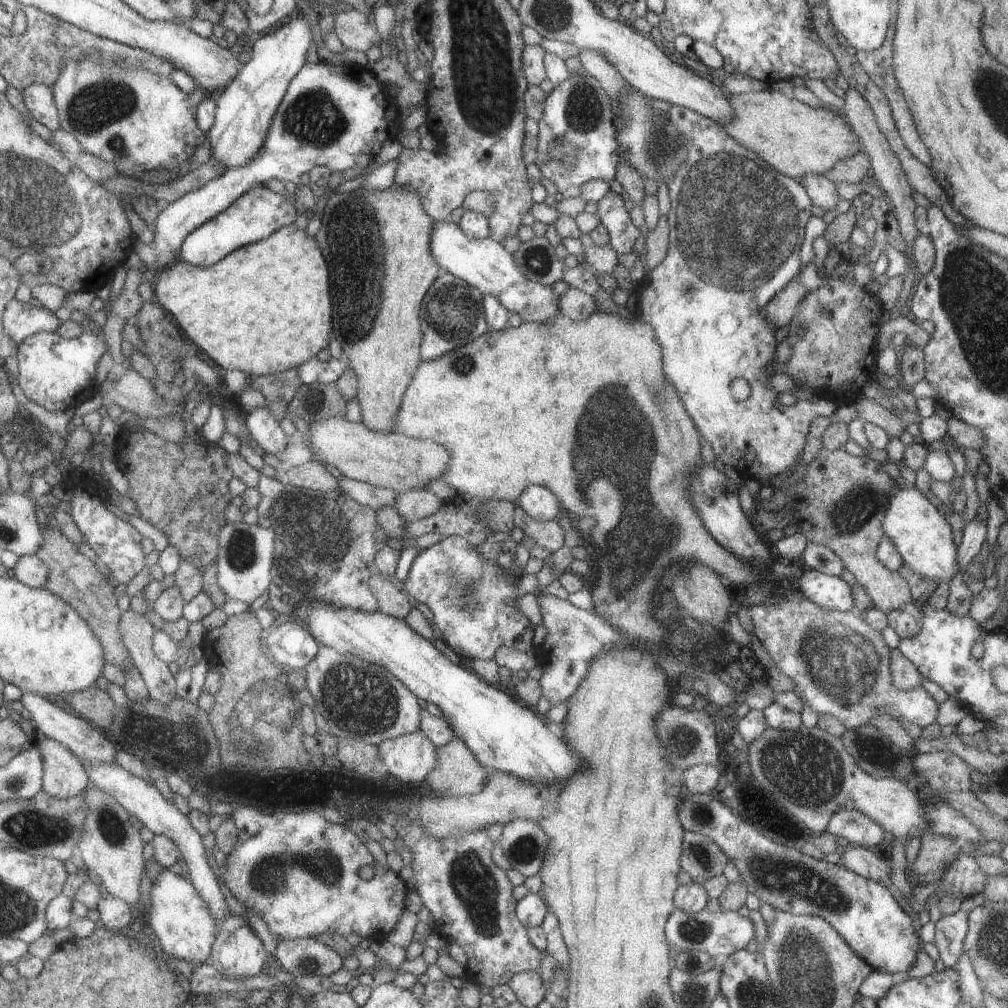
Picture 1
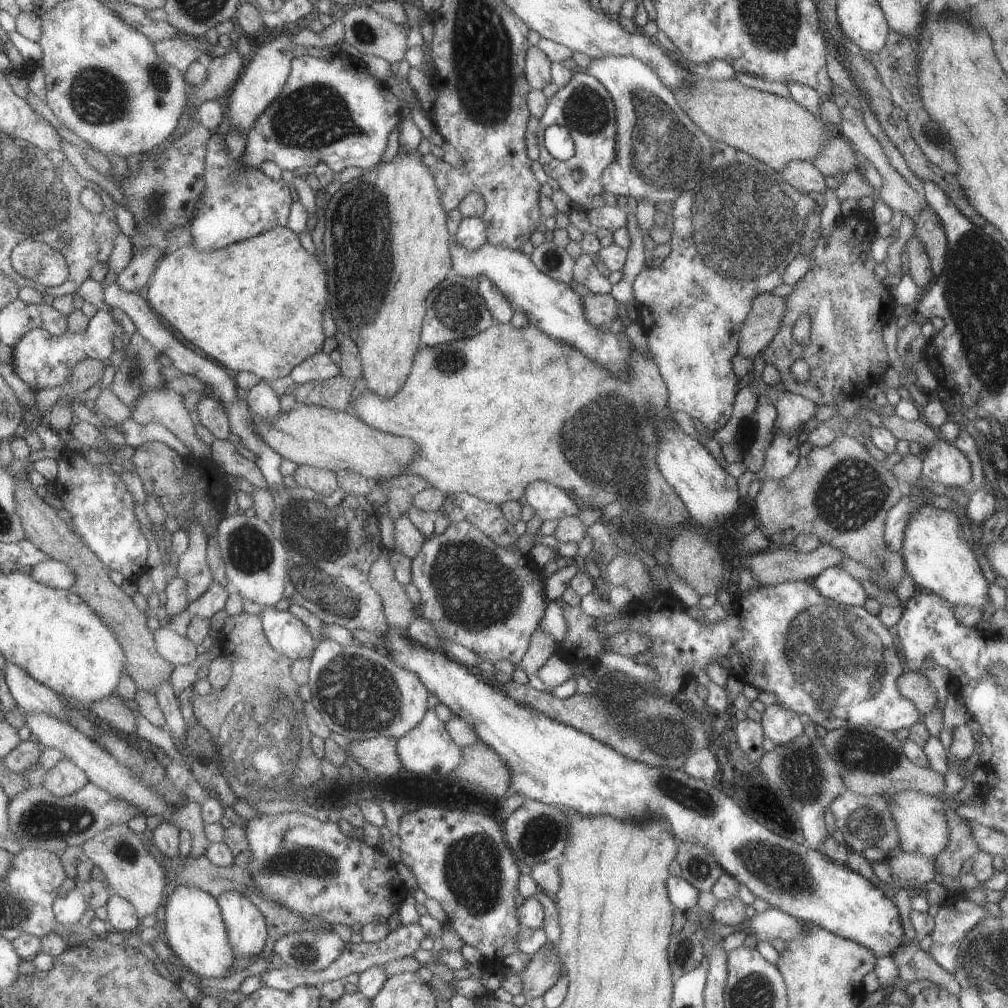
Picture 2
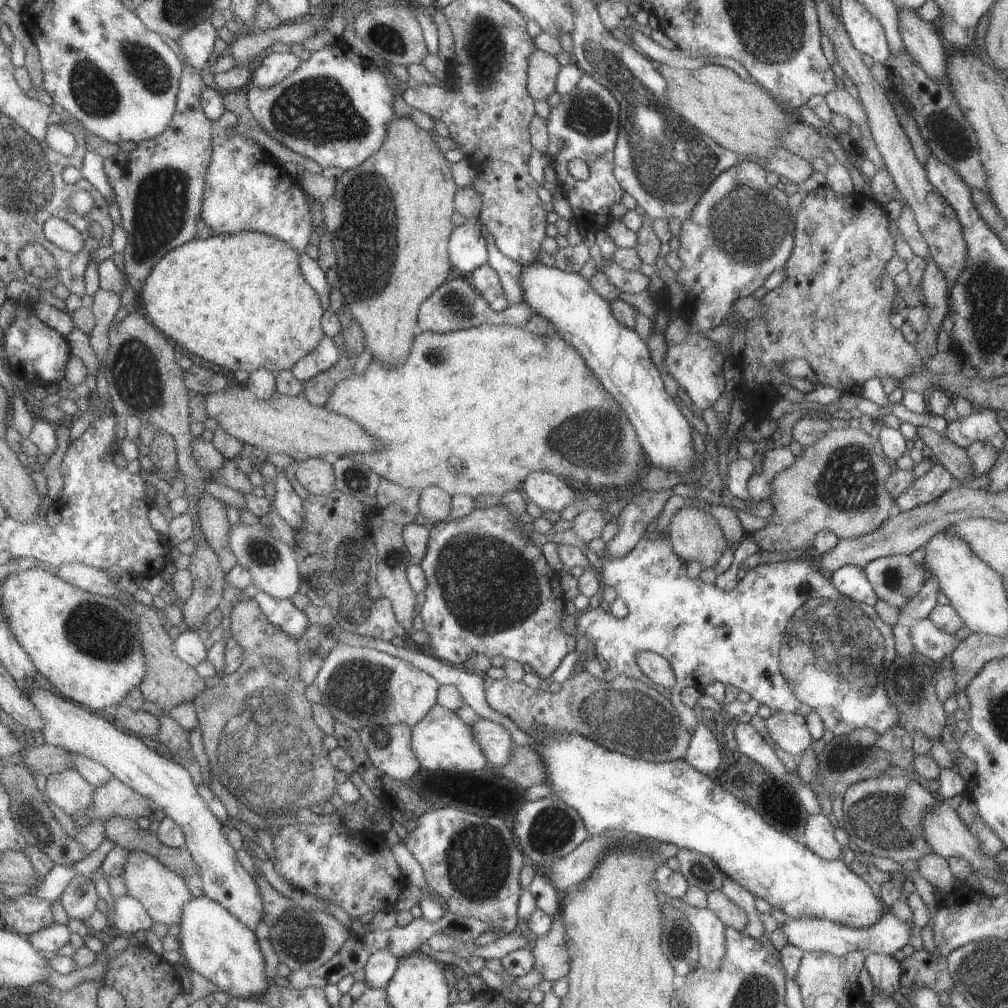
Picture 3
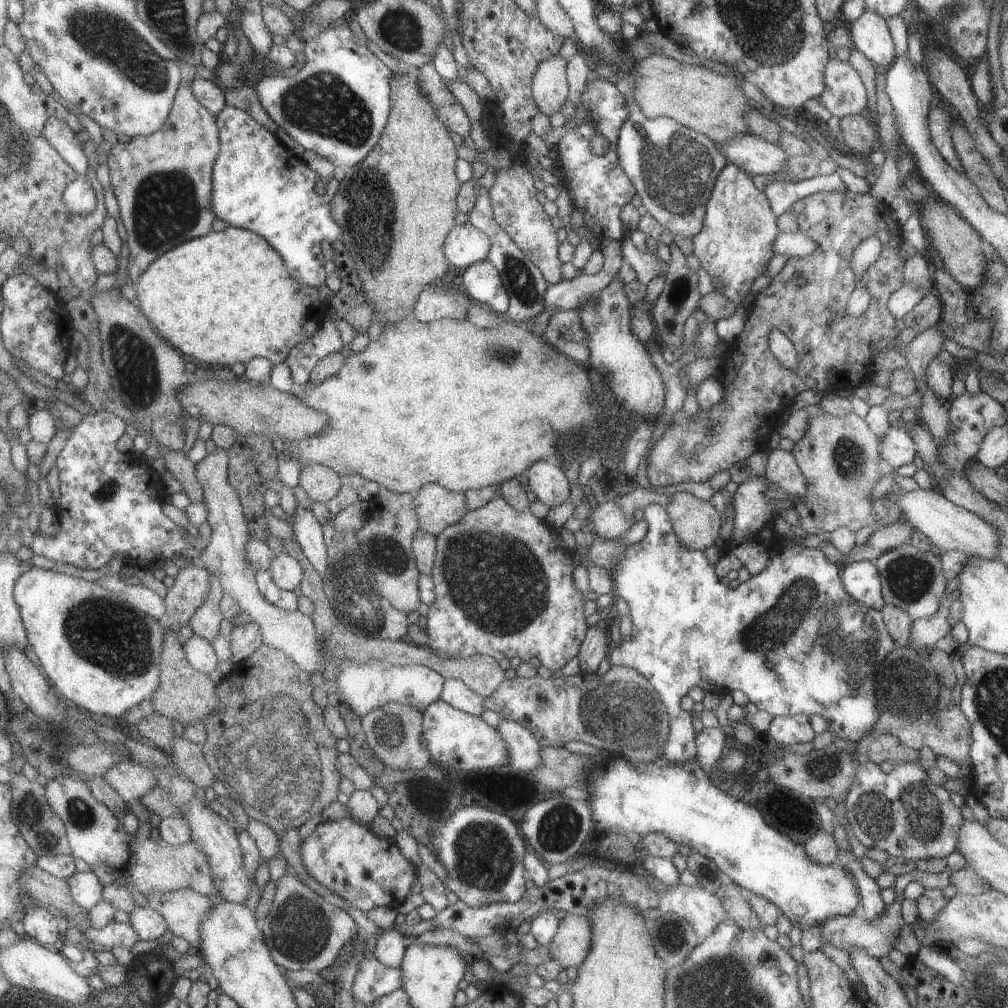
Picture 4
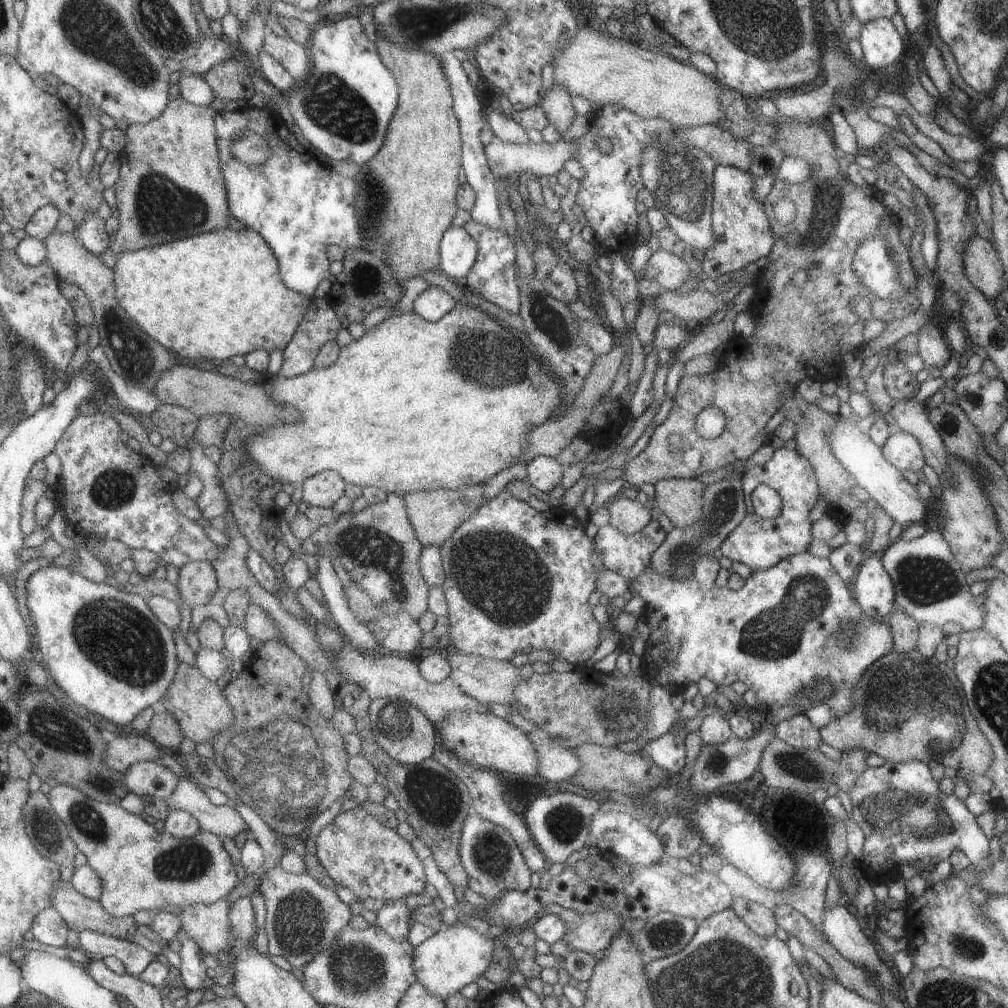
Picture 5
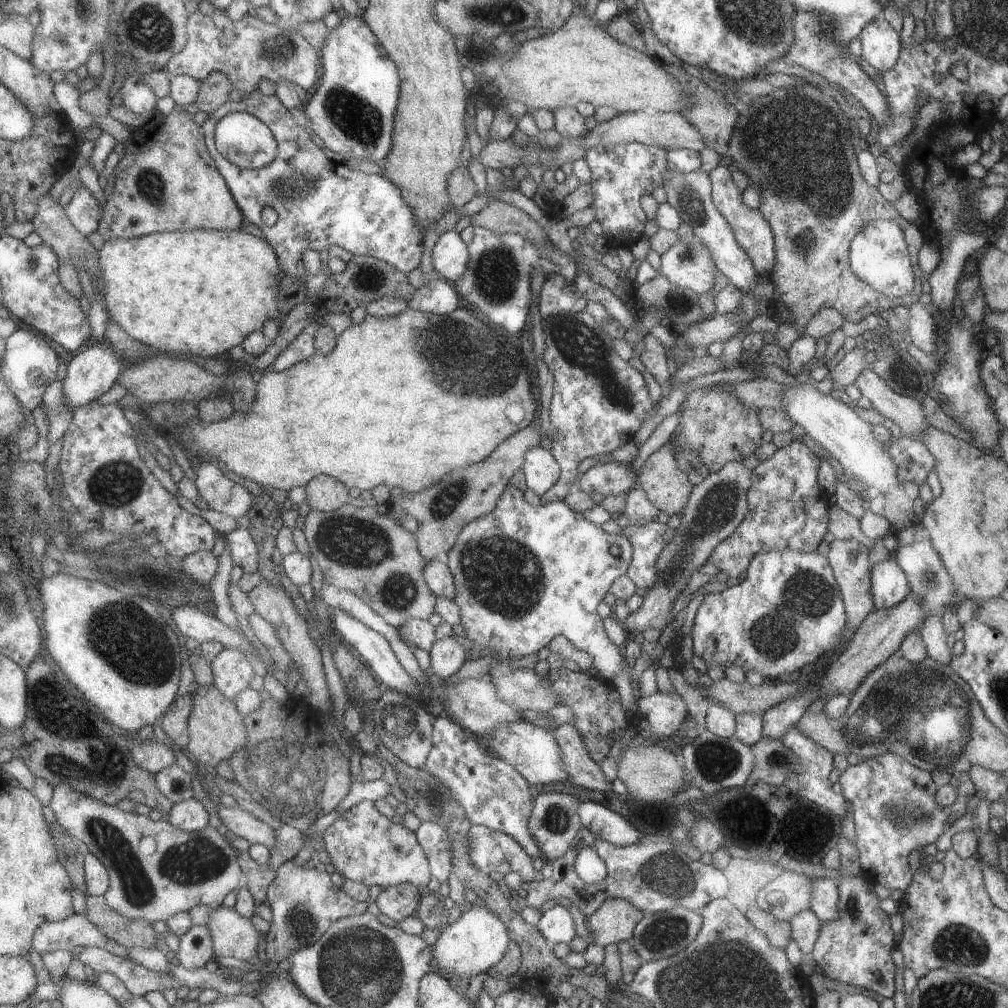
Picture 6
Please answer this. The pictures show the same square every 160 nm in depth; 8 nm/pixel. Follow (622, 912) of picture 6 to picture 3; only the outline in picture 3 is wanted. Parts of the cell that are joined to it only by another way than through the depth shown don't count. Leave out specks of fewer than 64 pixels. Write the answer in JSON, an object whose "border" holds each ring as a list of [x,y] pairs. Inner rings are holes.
{"border":[[[555,917],[550,924],[550,929],[533,942],[530,948],[534,958],[532,969],[539,973],[542,980],[553,982],[567,978],[570,962],[564,938],[562,920]]]}

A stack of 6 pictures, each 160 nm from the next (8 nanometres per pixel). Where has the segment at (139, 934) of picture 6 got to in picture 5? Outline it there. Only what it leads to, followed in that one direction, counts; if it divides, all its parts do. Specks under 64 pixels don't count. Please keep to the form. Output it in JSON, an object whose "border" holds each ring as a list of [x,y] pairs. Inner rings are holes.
{"border":[[[60,879],[52,884],[51,907],[64,918],[68,928],[76,932],[85,929],[125,940],[137,932],[131,915],[117,918],[109,916],[99,901],[81,896],[70,882]]]}

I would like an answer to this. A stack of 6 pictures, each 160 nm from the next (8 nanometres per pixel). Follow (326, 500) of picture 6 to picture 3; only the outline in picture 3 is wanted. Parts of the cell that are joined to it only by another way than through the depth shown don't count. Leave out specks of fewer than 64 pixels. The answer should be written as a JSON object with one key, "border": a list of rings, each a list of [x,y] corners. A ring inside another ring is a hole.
{"border":[[[321,458],[299,462],[294,477],[307,492],[314,495],[326,495],[336,488],[331,463]]]}

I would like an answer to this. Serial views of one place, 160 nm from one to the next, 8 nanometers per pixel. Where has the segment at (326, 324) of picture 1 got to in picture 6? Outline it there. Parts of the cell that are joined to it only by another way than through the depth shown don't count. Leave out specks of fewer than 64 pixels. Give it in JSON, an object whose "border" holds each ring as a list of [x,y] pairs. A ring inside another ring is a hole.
{"border":[[[193,229],[192,231],[173,231],[168,233],[155,233],[130,239],[112,238],[104,240],[98,252],[98,265],[101,269],[101,286],[103,286],[103,302],[105,311],[131,338],[143,343],[159,354],[185,356],[185,358],[207,358],[219,356],[236,347],[253,331],[261,331],[265,321],[280,322],[280,308],[278,307],[278,273],[280,268],[273,252],[265,239],[237,230]]]}

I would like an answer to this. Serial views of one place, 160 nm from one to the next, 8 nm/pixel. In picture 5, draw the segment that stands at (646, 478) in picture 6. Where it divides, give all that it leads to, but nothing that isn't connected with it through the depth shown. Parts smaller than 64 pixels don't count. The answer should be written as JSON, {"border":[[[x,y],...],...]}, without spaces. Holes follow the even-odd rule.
{"border":[[[695,478],[663,479],[654,485],[657,511],[665,514],[674,527],[685,528],[699,520],[705,484]]]}

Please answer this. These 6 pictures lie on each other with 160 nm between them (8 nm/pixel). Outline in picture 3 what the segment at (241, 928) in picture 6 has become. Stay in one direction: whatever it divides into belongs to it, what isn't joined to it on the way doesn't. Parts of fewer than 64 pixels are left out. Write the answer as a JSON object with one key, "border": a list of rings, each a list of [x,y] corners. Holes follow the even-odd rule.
{"border":[[[127,851],[123,872],[120,874],[126,894],[143,906],[152,922],[166,924],[173,932],[180,921],[180,908],[195,891],[190,890],[185,880],[165,868],[156,858],[145,851]]]}

